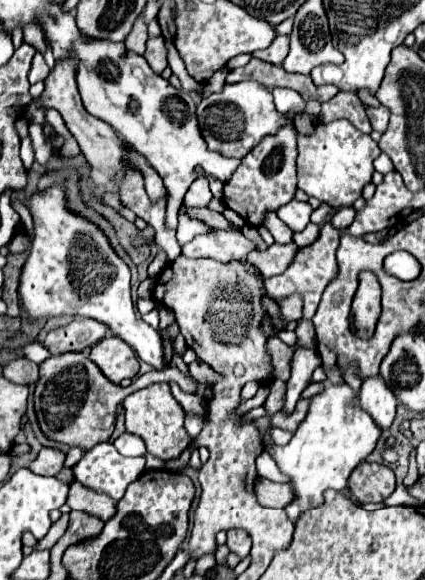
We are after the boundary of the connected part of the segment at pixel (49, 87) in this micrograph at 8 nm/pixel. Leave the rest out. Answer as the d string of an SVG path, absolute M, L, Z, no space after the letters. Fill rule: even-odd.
M65 59L65 63L55 63L55 69L45 79L45 91L41 95L41 103L45 107L53 107L61 113L61 117L65 119L67 129L75 135L81 151L85 153L85 157L87 157L87 161L91 163L93 169L101 171L107 179L123 179L127 175L127 169L131 167L131 169L135 169L143 175L145 191L147 191L147 195L153 203L169 199L169 193L167 193L167 187L165 187L163 179L157 175L157 171L153 167L149 167L147 159L143 155L139 155L135 149L127 147L125 139L121 139L113 131L113 127L105 125L101 119L97 119L97 117L93 117L85 111L79 89L77 89L77 81L75 81L75 69L77 69L77 63L73 59Z

